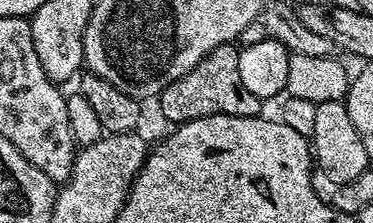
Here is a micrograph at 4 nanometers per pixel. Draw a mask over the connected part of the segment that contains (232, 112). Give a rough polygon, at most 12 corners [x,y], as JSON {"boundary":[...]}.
{"boundary":[[216,46],[157,104],[174,126],[257,116],[240,82],[240,51]]}

